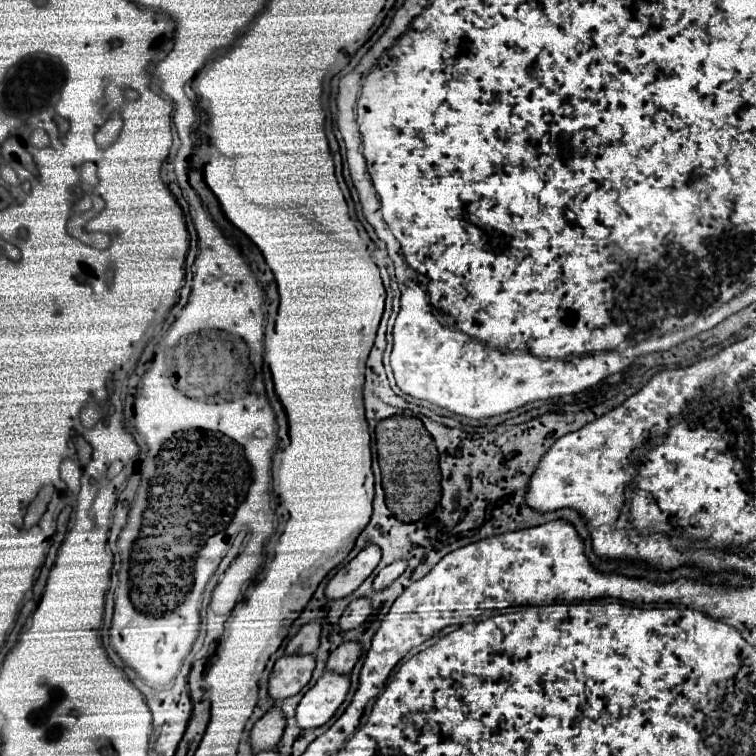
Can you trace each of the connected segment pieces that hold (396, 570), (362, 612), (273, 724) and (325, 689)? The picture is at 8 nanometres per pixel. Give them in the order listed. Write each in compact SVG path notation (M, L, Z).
M394 561L392 565L384 567L384 569L376 575L376 579L374 579L372 587L374 587L376 591L386 589L386 587L396 579L396 577L400 577L400 575L404 573L404 569L406 569L406 561Z
M368 599L352 601L352 603L344 609L338 625L340 625L342 631L350 631L350 629L362 625L362 623L368 619L370 613L372 613L372 607L370 607L370 601L368 601Z
M272 709L260 721L256 721L250 731L250 745L254 745L254 753L274 749L282 737L284 725L286 721L280 709Z
M324 673L316 685L302 697L296 709L296 721L300 729L316 729L330 721L350 687L348 675Z

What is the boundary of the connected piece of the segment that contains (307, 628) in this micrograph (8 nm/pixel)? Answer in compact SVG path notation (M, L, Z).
M306 623L286 645L284 653L314 653L320 641L320 623Z

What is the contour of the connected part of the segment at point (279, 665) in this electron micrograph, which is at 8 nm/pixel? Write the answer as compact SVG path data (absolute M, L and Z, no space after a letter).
M282 655L270 673L268 693L274 701L294 697L312 677L314 655Z

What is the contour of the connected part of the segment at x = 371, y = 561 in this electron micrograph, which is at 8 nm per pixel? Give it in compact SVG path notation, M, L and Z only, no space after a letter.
M378 545L364 547L348 565L344 565L328 581L326 597L330 601L348 597L352 591L356 591L368 579L368 575L376 569L378 563L380 563L380 549L378 549Z

